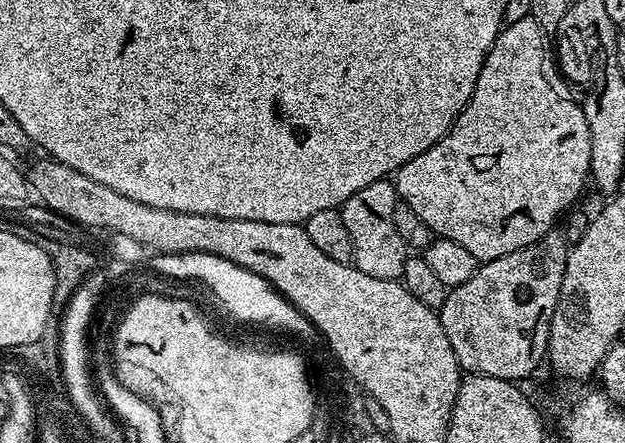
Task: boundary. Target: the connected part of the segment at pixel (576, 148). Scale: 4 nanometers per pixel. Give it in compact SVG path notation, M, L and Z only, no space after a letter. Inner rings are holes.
M532 18L506 23L480 69L480 77L476 77L476 89L468 105L458 114L448 133L440 137L436 145L412 157L396 172L399 200L407 203L418 214L420 221L424 221L424 225L431 227L437 238L456 241L456 245L464 245L464 249L468 249L468 253L472 253L472 257L476 257L479 261L504 257L508 253L516 253L540 241L549 231L555 230L557 223L554 222L558 218L559 222L571 210L574 204L570 203L577 201L578 194L585 189L586 183L588 187L592 161L592 137L588 133L588 121L584 117L581 106L575 100L573 103L570 99L562 99L561 93L546 80L546 71L542 68L546 63L546 39L547 36L540 29L540 25L536 25L536 21Z

